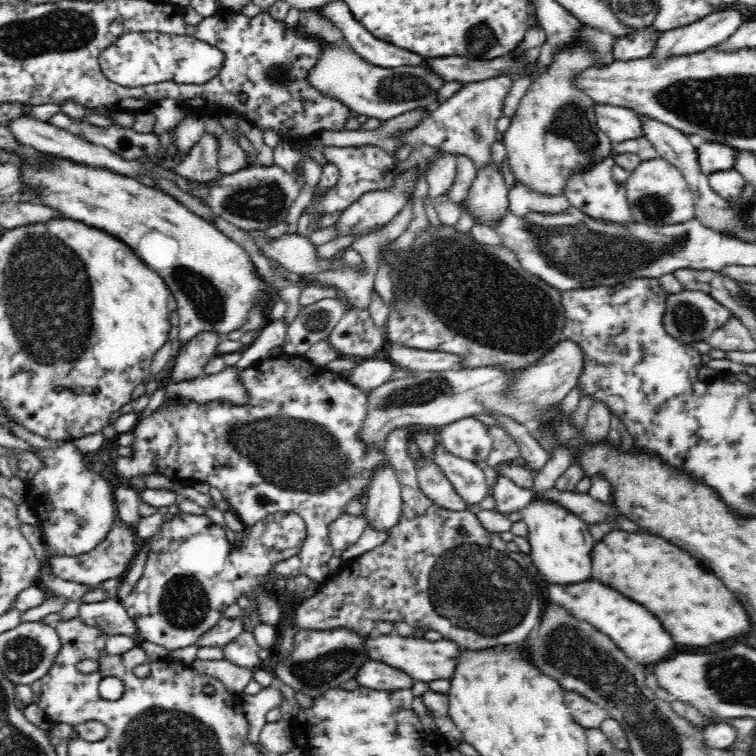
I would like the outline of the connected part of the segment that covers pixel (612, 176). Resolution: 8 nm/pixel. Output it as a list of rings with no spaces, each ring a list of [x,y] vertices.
[[[609,155],[604,161],[586,171],[573,173],[564,188],[564,195],[571,206],[579,208],[590,218],[612,224],[630,224],[634,220],[630,213],[630,205],[626,201],[626,181],[629,177],[630,173],[616,165],[615,160]]]

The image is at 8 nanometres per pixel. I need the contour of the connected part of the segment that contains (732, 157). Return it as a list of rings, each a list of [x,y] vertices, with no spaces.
[[[705,142],[697,148],[698,163],[702,173],[708,176],[714,172],[732,170],[736,164],[738,149],[728,145]]]

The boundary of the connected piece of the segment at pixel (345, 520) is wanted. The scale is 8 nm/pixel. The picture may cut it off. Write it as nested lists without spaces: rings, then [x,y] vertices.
[[[345,513],[340,518],[336,518],[329,526],[329,539],[334,552],[338,554],[348,550],[362,536],[366,524],[367,520],[364,516],[356,517]]]

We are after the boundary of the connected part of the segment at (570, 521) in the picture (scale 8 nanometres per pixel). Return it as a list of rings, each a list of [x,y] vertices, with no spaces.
[[[531,501],[520,512],[528,527],[529,554],[544,581],[549,584],[578,584],[590,578],[590,554],[596,540],[592,538],[587,522],[556,501]]]

